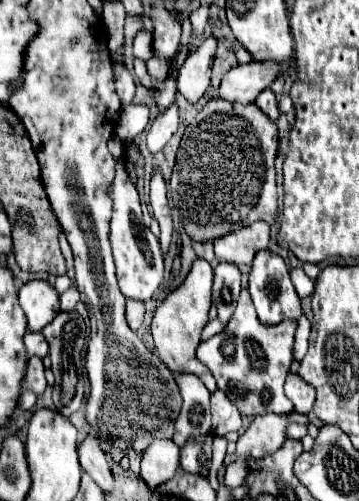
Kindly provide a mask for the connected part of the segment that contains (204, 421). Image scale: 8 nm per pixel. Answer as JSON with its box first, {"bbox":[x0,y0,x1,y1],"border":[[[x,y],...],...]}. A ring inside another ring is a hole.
{"bbox":[173,373,211,447],"border":[[[173,373],[173,379],[183,397],[183,407],[175,419],[173,441],[181,447],[185,439],[199,437],[211,429],[211,411],[209,411],[209,391],[195,375]]]}

